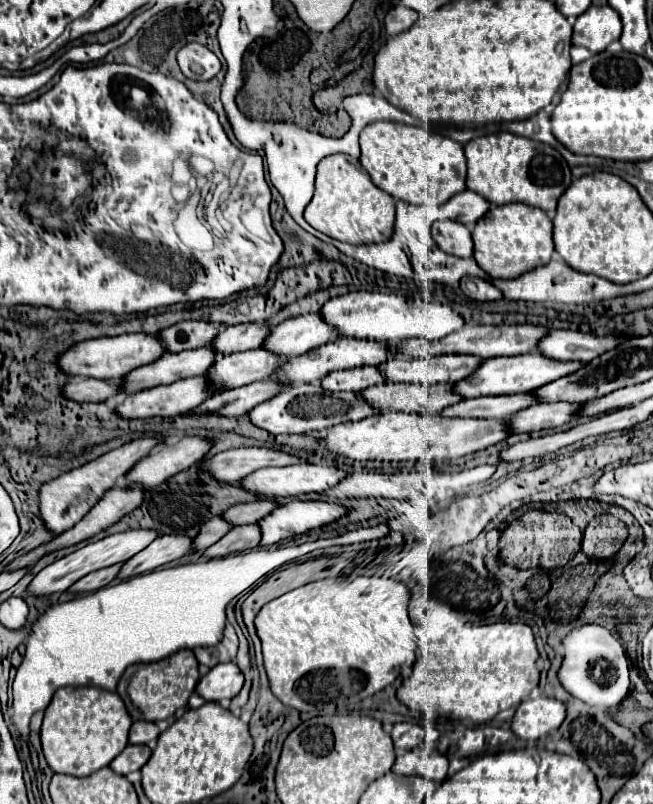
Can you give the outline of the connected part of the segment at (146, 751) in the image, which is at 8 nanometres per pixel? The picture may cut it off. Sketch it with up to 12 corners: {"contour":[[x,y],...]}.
{"contour":[[127,745],[109,767],[127,775],[151,757],[147,745]]}

